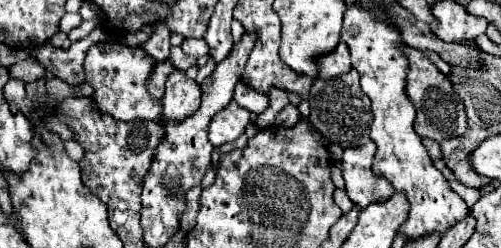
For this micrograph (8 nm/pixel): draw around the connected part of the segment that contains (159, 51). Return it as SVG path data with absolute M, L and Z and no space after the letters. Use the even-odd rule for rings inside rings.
M157 24L153 36L141 46L147 48L147 52L161 62L161 60L165 60L169 56L169 46L171 46L169 44L169 36L171 36L171 30L167 30L167 24L163 24L163 26Z

